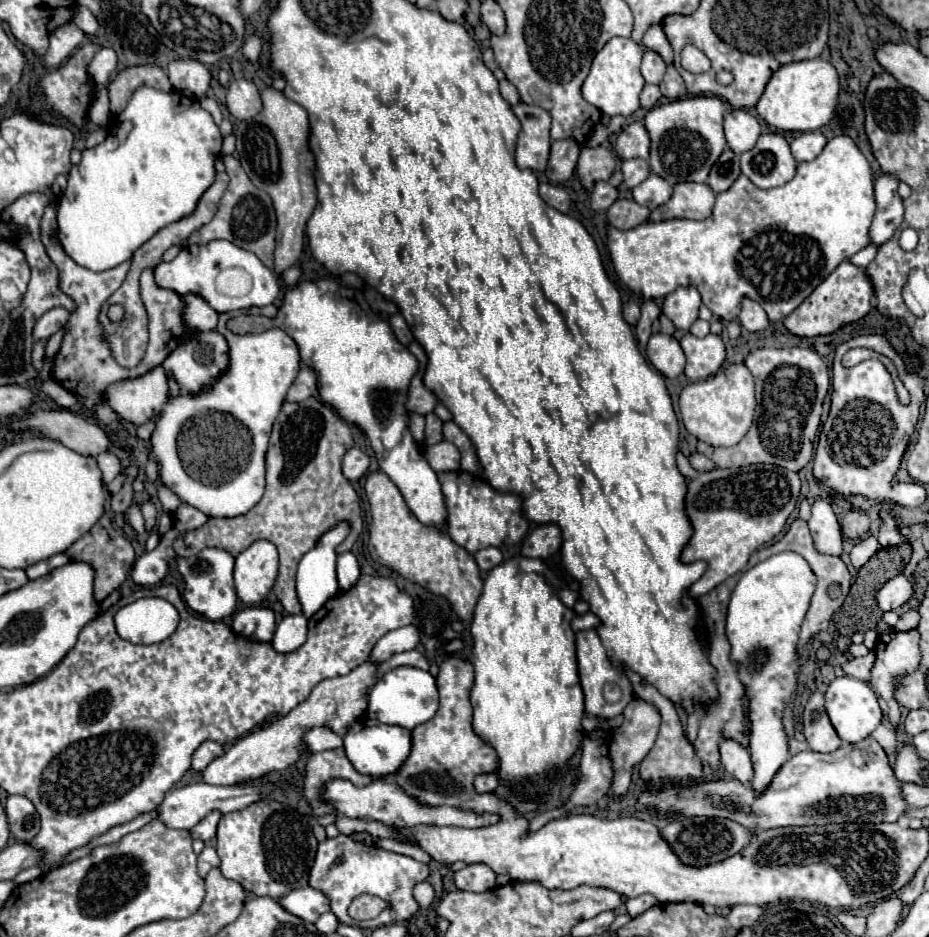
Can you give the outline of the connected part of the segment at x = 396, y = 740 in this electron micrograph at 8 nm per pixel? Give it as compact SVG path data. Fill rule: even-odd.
M357 722L343 738L343 748L347 752L347 758L351 764L361 772L369 776L387 776L393 774L403 760L409 756L411 750L411 732L401 726L389 726L389 724L369 724L369 722Z

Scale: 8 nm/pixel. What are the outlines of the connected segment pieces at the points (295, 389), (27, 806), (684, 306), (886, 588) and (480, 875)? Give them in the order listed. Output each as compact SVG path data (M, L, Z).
M303 366L299 370L299 376L295 378L293 386L289 388L287 392L287 400L289 402L301 402L309 396L315 396L317 394L317 376L315 376L315 370L309 368L309 366Z
M9 796L7 798L7 820L9 830L19 842L31 842L39 832L39 814L31 800L25 796Z
M695 286L677 288L663 302L663 314L675 324L677 330L689 330L691 324L699 318L701 294Z
M899 574L893 580L885 582L883 588L877 592L877 604L883 612L887 610L897 610L901 608L913 594L913 586L911 586L911 578Z
M467 864L463 870L453 874L453 882L459 890L485 892L495 888L497 876L487 864Z

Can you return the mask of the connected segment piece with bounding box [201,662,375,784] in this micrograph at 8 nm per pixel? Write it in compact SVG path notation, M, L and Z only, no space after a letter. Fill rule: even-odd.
M365 662L347 676L321 680L309 694L305 702L295 706L289 714L277 718L267 728L259 728L243 738L239 738L223 756L215 758L205 772L201 772L201 782L207 784L241 784L257 780L269 772L285 770L297 762L301 756L301 736L313 726L329 726L337 734L345 734L367 710L367 690L375 684L375 664Z

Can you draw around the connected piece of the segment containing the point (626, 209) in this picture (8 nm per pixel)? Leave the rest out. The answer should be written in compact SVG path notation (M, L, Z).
M615 200L607 210L607 222L617 230L629 230L647 222L649 210L635 200Z

